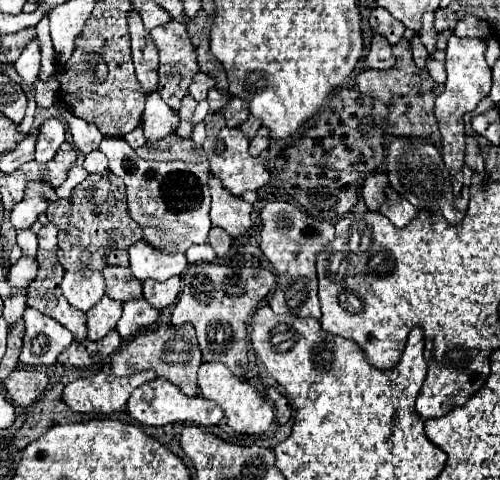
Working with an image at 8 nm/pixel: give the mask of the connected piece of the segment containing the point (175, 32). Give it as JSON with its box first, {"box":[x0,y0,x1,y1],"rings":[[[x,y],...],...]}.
{"box":[151,19,199,111],"rings":[[[177,19],[169,21],[163,27],[155,27],[151,29],[151,37],[159,49],[159,93],[163,97],[163,101],[173,109],[179,111],[181,107],[181,99],[187,95],[187,89],[193,81],[193,77],[199,73],[199,65],[197,65],[197,53],[195,47],[191,43],[191,37],[187,35],[187,27],[185,23],[179,23]]]}

